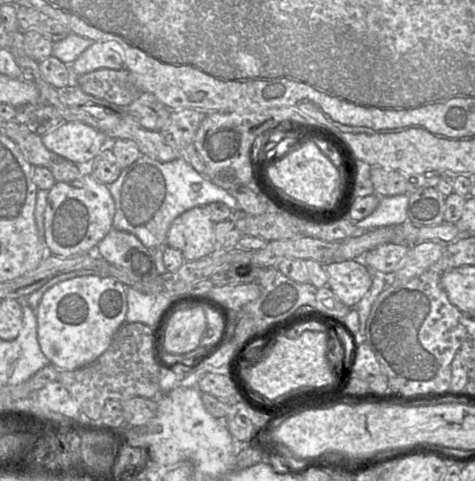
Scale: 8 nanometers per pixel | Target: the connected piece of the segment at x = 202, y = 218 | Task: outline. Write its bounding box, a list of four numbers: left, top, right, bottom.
[167,207,216,261]

